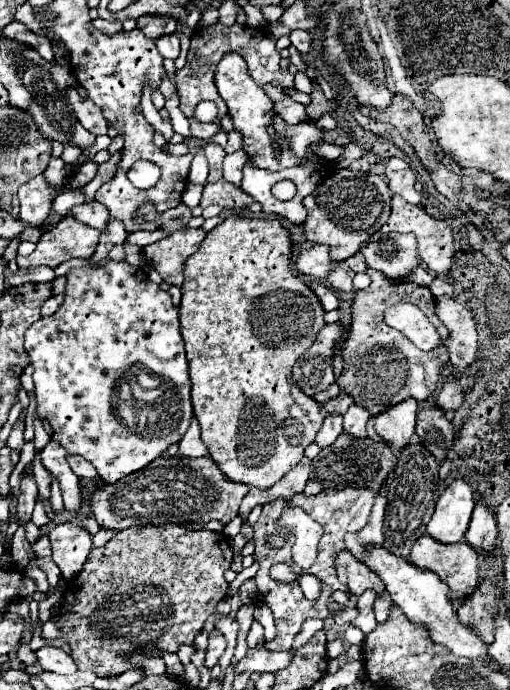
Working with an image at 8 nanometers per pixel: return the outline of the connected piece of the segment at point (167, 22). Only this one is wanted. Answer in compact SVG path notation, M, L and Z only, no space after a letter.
M139 16L137 18L137 28L143 30L143 34L147 34L149 38L159 38L165 34L175 32L177 20L173 16Z

